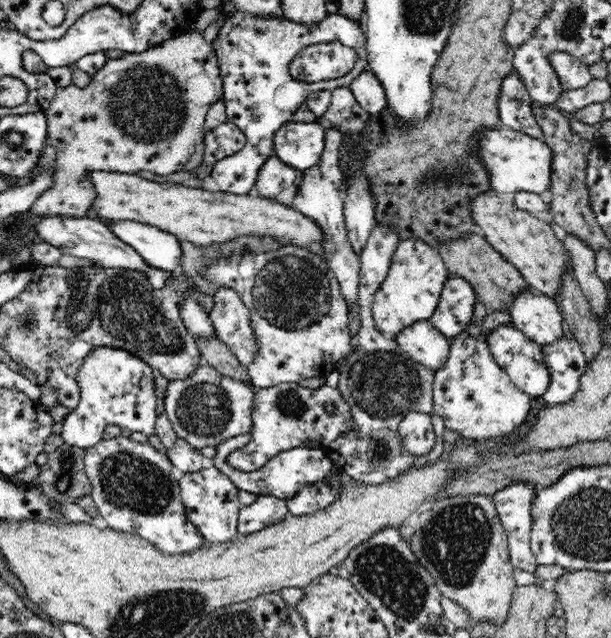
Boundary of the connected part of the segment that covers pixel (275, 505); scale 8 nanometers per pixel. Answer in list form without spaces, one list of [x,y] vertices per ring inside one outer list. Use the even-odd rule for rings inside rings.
[[[259,495],[256,502],[248,506],[241,505],[237,529],[248,536],[272,526],[289,515],[284,499],[270,495]]]

